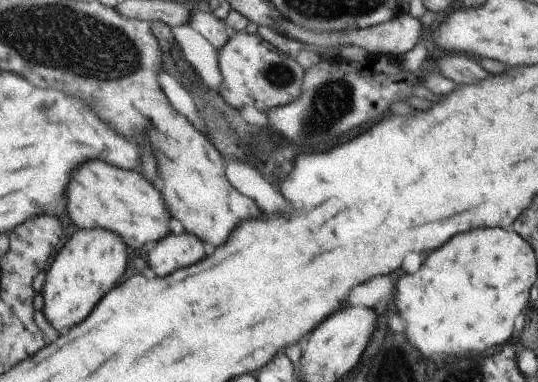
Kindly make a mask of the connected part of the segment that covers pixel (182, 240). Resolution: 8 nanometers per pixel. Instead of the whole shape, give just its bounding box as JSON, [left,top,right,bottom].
[148,234,204,276]

